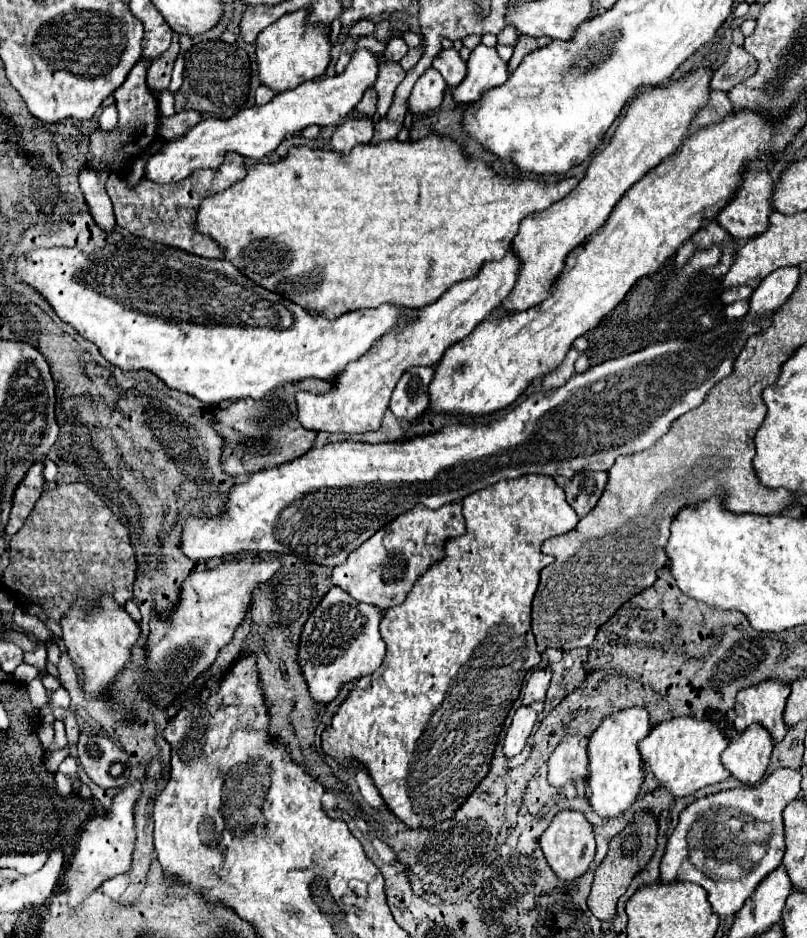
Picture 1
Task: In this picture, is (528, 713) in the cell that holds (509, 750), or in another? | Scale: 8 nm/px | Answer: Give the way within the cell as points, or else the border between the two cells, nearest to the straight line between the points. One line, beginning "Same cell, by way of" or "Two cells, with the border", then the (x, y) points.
Same cell, by way of (518, 732)

